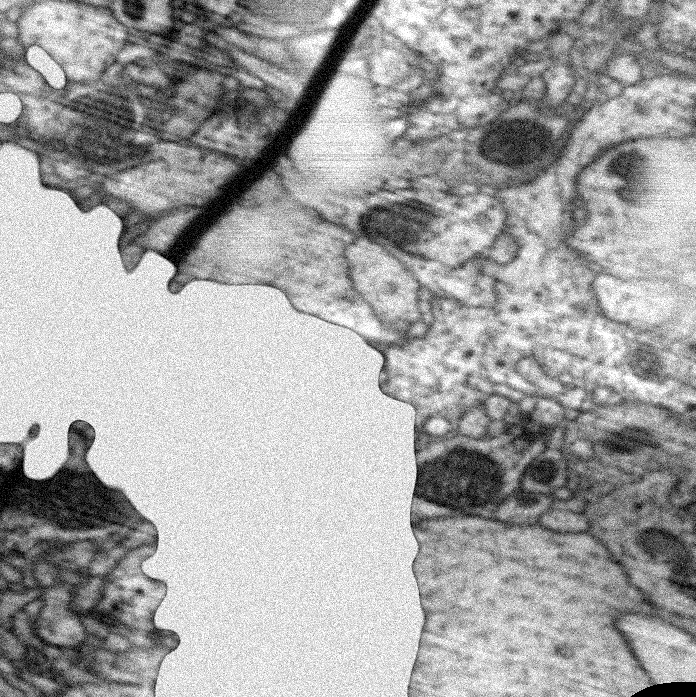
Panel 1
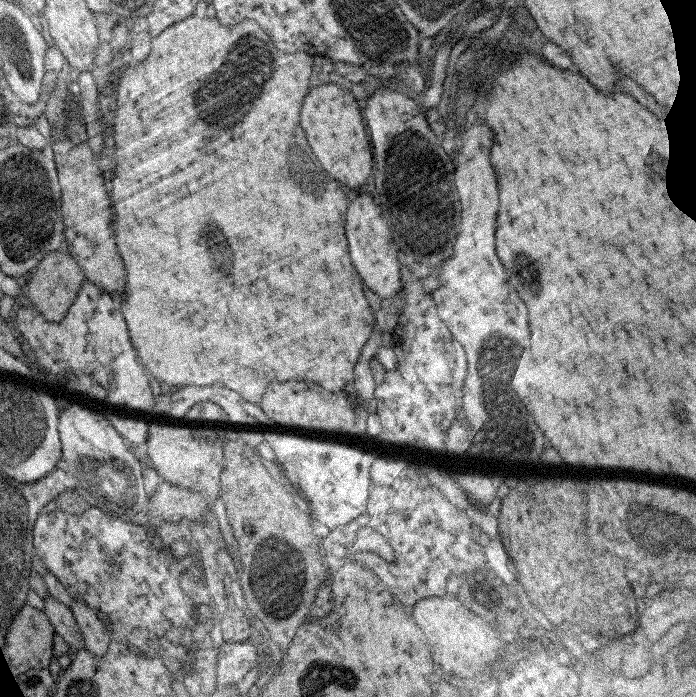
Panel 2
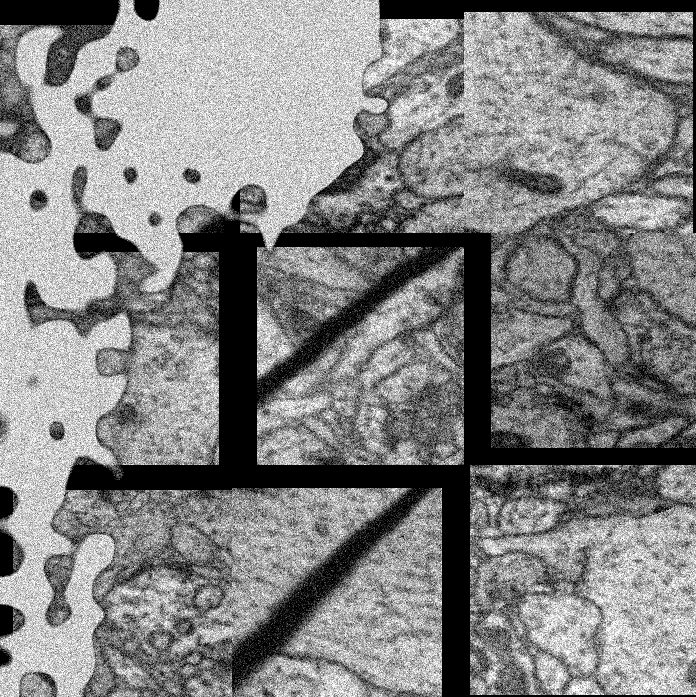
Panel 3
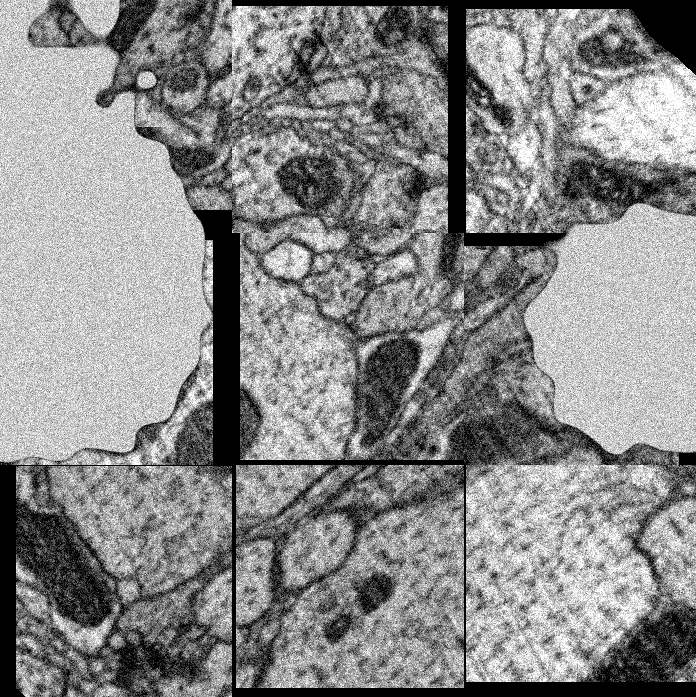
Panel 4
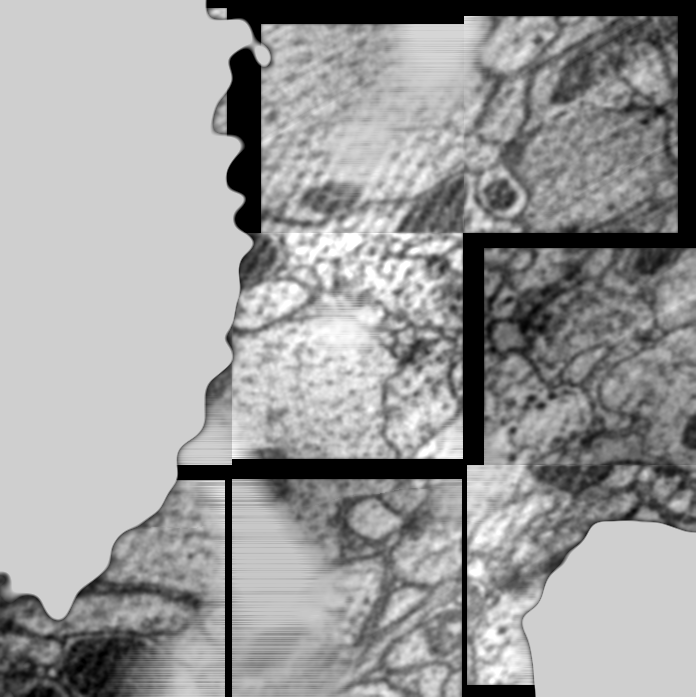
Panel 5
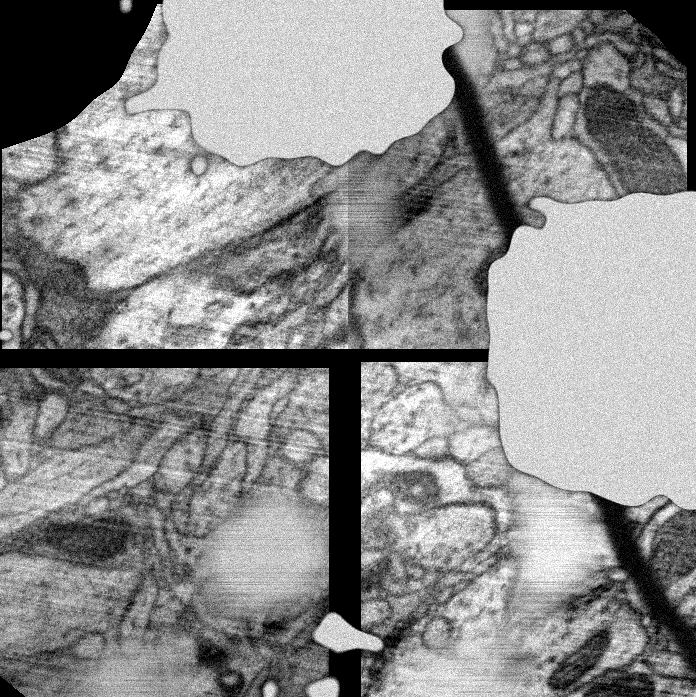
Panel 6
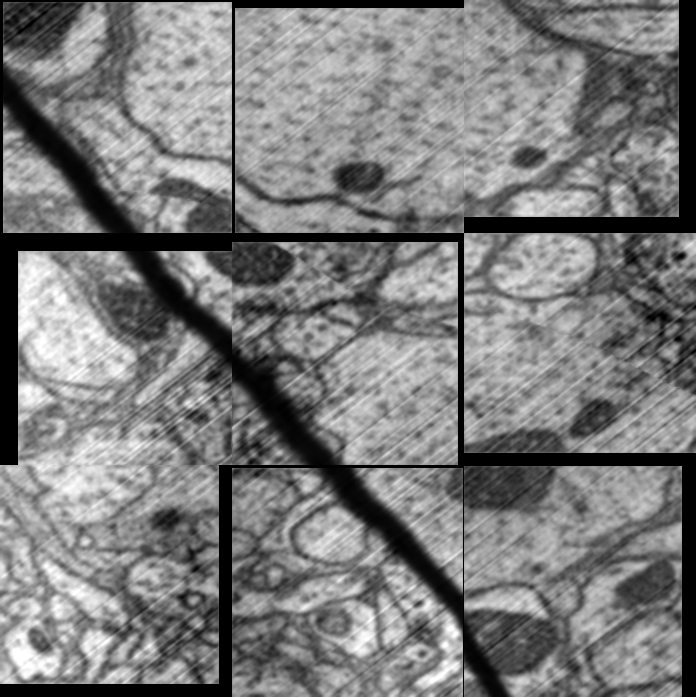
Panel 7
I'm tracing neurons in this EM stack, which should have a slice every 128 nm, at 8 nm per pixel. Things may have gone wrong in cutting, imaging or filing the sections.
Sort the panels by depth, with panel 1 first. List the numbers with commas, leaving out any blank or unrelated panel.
1, 2, 5, 7, 3, 6, 4

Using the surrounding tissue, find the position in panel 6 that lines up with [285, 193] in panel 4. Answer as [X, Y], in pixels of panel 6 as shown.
[405, 512]

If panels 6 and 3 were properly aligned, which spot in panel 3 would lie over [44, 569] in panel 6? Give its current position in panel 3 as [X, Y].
[261, 317]

